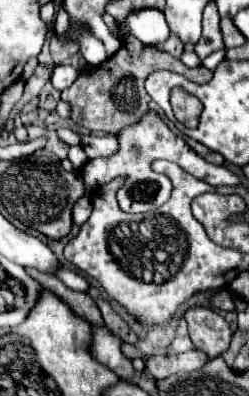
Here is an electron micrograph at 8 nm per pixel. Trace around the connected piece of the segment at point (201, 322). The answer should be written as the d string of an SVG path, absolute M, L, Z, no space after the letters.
M191 306L185 312L185 320L193 346L207 352L209 358L217 358L229 348L233 336L229 322L211 308Z

